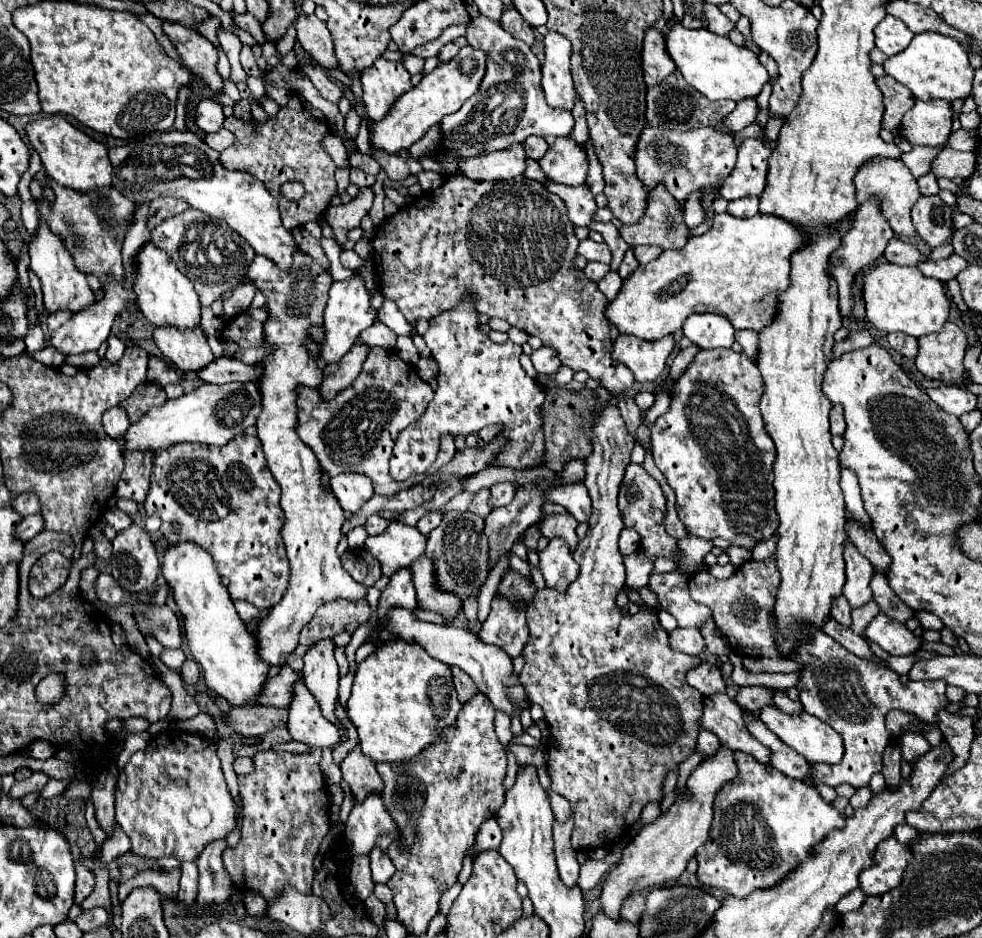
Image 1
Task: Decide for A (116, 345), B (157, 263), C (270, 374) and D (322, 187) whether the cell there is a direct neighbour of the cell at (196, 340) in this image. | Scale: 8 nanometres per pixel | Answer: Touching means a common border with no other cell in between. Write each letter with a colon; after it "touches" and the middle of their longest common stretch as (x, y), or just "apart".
A: apart
B: touches (177, 328)
C: apart
D: apart

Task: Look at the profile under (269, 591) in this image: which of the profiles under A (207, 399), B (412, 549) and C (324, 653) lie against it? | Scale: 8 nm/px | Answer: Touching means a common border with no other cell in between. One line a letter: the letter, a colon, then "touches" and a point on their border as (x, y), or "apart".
A: touches (164, 447)
B: apart
C: apart

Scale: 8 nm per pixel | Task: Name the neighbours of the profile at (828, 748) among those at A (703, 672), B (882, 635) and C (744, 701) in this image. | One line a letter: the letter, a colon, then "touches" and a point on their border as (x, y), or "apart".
A: apart
B: apart
C: touches (763, 707)

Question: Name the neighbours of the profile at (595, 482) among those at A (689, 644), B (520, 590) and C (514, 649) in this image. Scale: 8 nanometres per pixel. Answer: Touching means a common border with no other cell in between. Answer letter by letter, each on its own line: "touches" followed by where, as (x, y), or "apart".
A: touches (679, 650)
B: touches (532, 598)
C: touches (528, 629)

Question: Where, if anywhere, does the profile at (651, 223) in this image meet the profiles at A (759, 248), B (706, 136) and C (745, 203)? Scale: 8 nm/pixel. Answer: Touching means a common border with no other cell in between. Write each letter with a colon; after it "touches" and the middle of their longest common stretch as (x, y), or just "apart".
A: touches (678, 248)
B: touches (669, 194)
C: apart

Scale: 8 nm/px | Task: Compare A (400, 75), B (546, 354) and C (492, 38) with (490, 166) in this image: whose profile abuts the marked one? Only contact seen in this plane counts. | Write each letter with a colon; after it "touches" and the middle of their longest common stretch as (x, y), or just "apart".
A: apart
B: apart
C: touches (488, 152)

